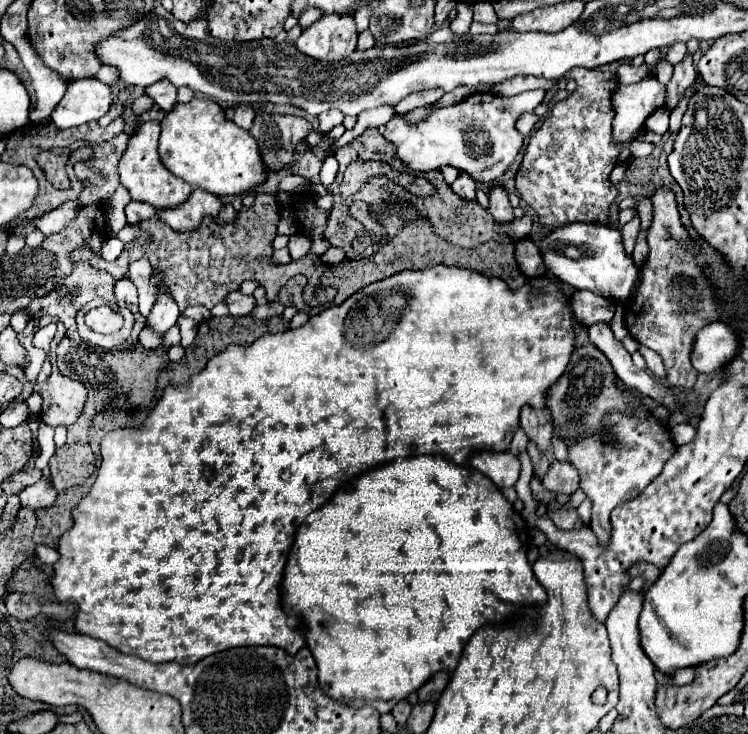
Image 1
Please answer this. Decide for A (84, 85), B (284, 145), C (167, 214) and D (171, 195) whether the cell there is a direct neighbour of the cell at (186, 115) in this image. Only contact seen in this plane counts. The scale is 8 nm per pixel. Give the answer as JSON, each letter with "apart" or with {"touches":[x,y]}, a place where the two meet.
{"A":"apart","B":{"touches":[259,151]},"C":{"touches":[207,191]},"D":{"touches":[165,165]}}

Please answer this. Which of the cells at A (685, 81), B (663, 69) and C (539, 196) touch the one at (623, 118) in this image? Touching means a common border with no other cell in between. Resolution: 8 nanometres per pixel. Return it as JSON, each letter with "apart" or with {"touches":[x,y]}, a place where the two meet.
{"A":{"touches":[665,95]},"B":{"touches":[659,81]},"C":{"touches":[613,117]}}

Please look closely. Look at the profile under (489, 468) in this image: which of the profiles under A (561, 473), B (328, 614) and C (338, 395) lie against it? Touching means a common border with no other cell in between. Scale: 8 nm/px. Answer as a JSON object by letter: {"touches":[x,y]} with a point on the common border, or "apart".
{"A":"apart","B":{"touches":[485,475]},"C":{"touches":[486,450]}}

